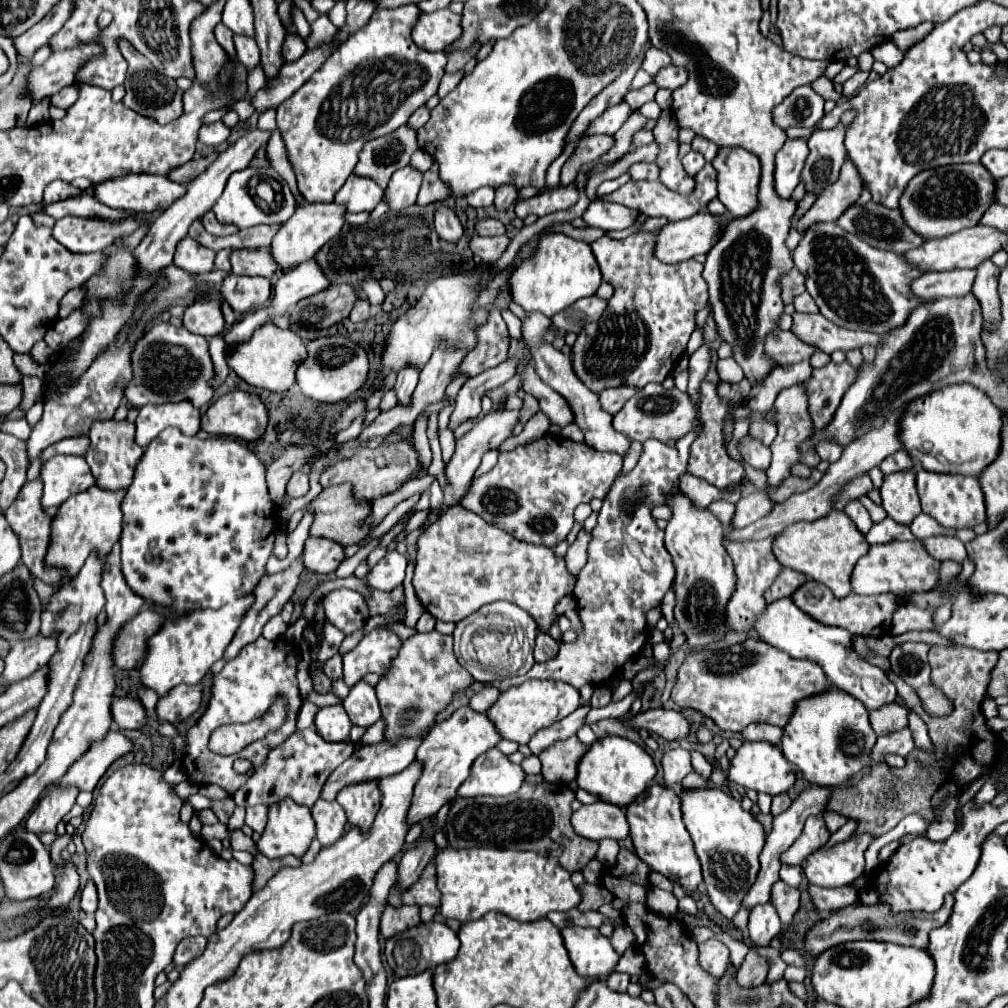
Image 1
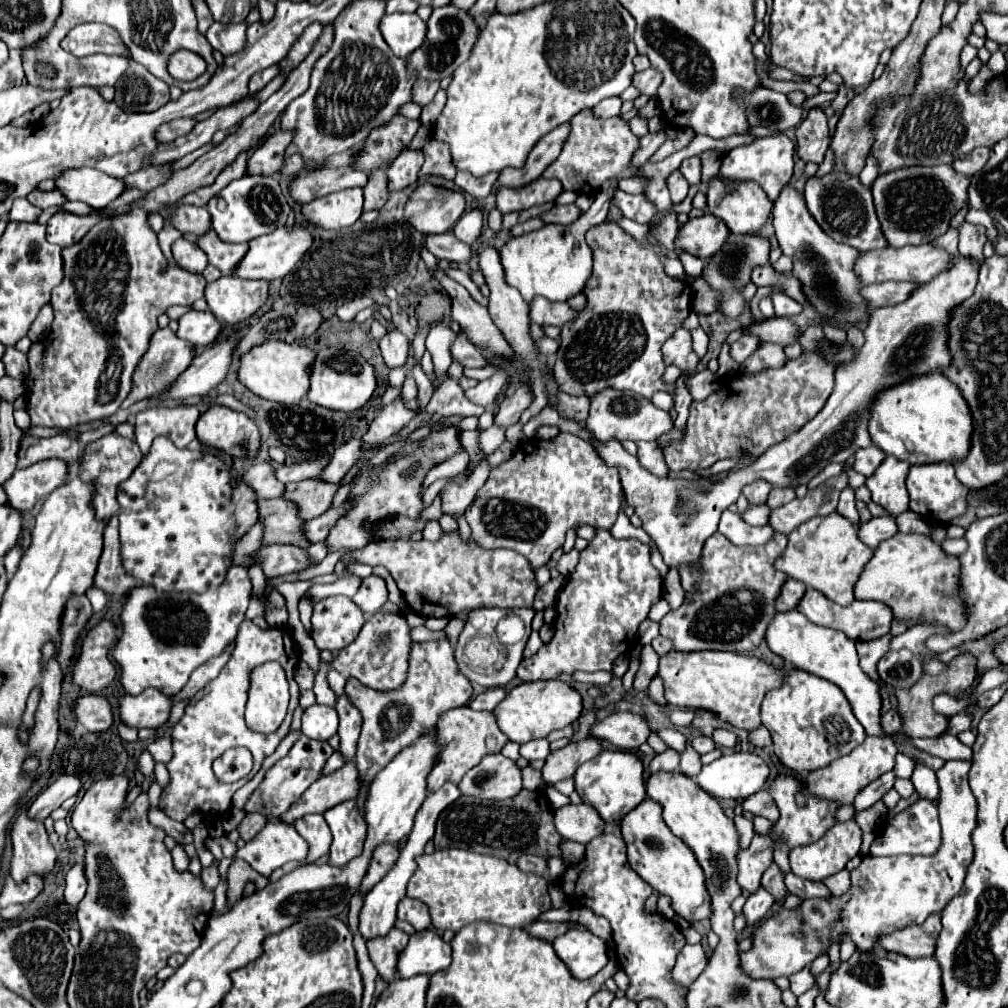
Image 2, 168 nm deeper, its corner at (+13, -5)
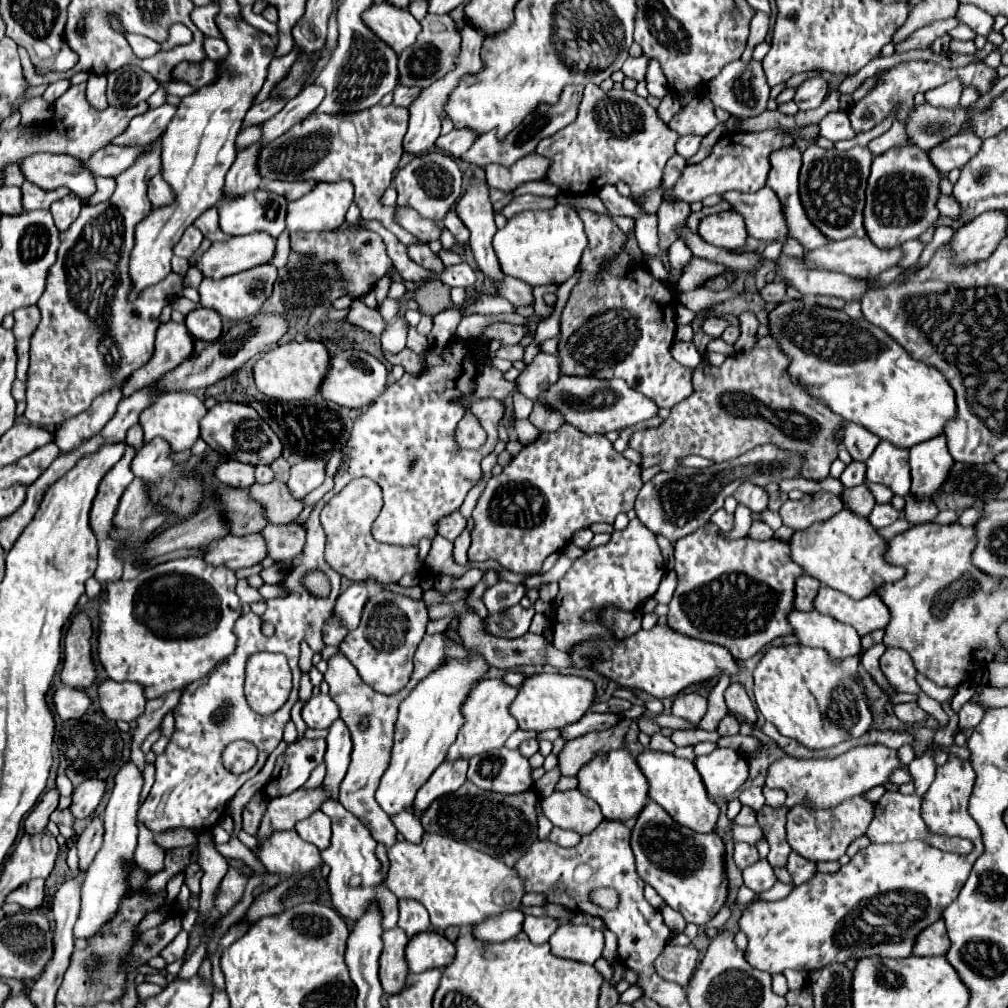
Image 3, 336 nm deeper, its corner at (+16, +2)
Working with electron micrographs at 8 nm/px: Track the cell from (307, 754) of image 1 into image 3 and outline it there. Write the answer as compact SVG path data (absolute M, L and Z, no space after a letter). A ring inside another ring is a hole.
M300 739L294 745L288 745L288 749L278 757L272 773L272 779L280 785L280 793L288 795L300 789L308 781L310 773L324 763L324 751L324 739Z

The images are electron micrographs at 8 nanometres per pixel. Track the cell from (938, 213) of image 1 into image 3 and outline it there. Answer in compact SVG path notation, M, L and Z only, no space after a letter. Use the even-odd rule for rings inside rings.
M916 145L892 147L874 157L864 207L864 229L870 241L876 243L876 247L892 249L908 239L918 239L918 235L922 235L940 215L934 207L940 193L938 183L940 173L932 167L928 155Z

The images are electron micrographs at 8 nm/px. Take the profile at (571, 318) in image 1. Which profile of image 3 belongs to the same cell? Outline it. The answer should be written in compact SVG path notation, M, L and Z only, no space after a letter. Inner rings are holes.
M504 275L504 279L500 279L496 291L512 305L528 305L534 301L532 287L528 287L528 283L520 283L520 279L512 279L510 275Z

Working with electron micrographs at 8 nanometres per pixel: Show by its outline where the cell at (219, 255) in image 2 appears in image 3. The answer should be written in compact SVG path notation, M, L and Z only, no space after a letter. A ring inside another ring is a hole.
M216 207L204 211L204 213L194 221L194 225L196 225L196 227L202 231L202 235L208 237L212 243L216 243L216 241L228 241L228 239L230 239L230 235L224 235L224 233L220 231L220 225L218 225L218 209L216 209Z

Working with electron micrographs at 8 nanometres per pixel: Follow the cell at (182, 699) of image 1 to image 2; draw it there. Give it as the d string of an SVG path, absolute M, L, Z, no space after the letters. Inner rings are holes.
M147 688L139 696L125 694L119 698L119 714L123 724L133 728L161 728L167 724L173 708L173 698L161 690Z

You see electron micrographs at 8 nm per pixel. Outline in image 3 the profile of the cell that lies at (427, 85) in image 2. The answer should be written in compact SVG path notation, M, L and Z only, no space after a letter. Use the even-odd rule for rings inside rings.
M396 87L392 105L396 105L396 107L408 107L416 99L418 93L420 93L418 87Z

